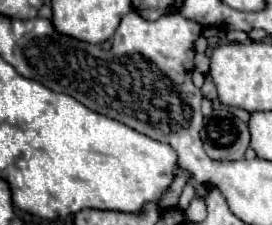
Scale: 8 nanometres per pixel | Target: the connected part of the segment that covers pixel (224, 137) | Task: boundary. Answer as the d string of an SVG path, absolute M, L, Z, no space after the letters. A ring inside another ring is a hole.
M214 102L214 112L202 130L204 148L212 160L240 160L250 144L248 126L228 110Z

